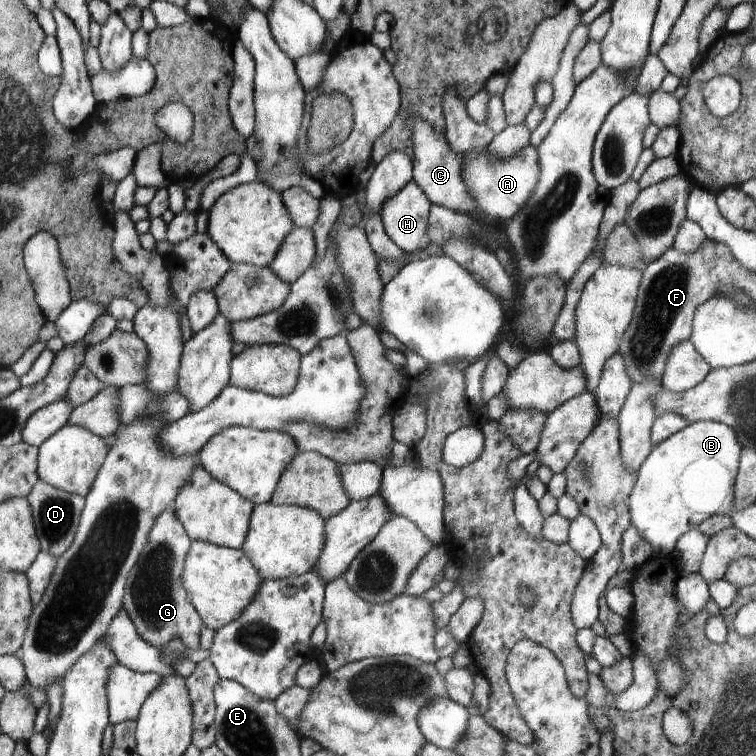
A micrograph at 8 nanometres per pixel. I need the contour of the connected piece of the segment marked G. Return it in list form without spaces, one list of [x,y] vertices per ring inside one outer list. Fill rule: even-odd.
[[[175,508],[164,510],[156,518],[148,542],[142,548],[140,558],[136,560],[136,565],[130,570],[126,580],[124,610],[128,610],[128,615],[134,622],[140,638],[150,642],[154,648],[158,648],[158,651],[160,648],[167,649],[172,638],[184,640],[187,648],[200,649],[200,630],[204,622],[196,612],[196,608],[188,602],[188,594],[182,584],[184,562],[190,546],[192,540],[184,530],[182,522],[178,520]]]

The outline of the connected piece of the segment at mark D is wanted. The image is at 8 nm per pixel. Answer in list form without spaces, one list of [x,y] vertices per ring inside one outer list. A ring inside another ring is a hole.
[[[37,478],[27,500],[32,510],[34,527],[36,528],[41,551],[48,552],[52,556],[62,557],[75,540],[86,498],[78,496],[78,494],[68,494],[64,490],[58,490],[56,486],[50,486],[48,482]]]

